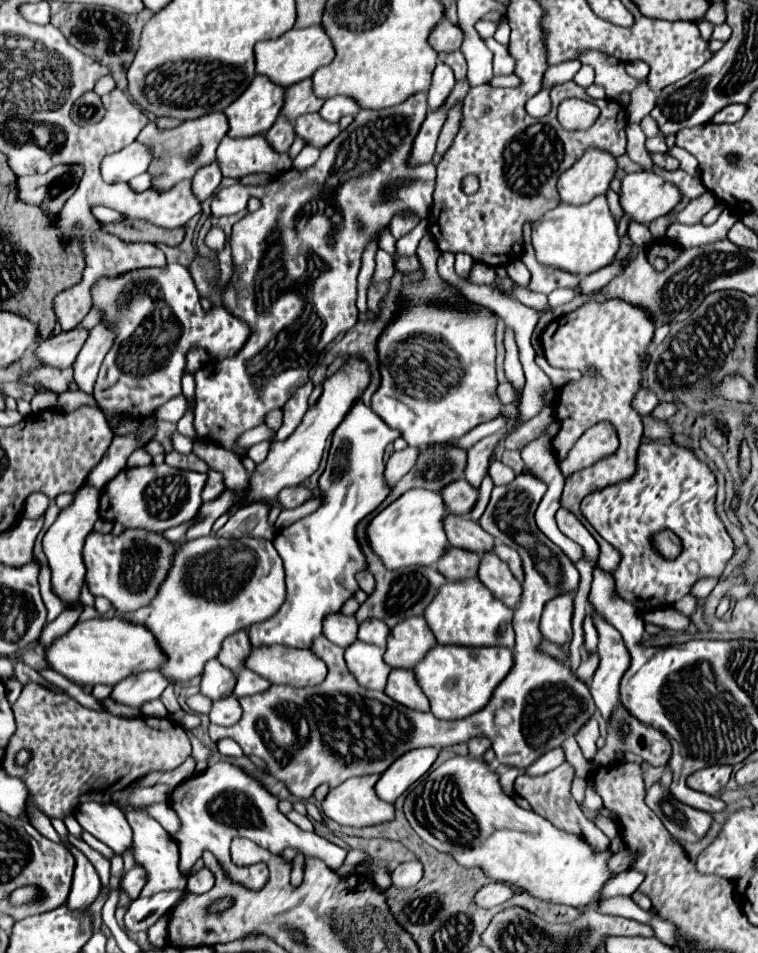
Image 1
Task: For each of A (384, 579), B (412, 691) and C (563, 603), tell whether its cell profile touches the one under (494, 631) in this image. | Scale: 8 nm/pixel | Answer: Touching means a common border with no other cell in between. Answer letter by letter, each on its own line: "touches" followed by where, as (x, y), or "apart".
A: touches (434, 597)
B: apart
C: apart

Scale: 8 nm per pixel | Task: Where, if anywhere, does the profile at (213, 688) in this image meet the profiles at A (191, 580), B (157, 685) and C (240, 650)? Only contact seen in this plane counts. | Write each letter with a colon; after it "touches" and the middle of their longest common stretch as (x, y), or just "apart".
A: touches (205, 664)
B: apart
C: touches (225, 666)

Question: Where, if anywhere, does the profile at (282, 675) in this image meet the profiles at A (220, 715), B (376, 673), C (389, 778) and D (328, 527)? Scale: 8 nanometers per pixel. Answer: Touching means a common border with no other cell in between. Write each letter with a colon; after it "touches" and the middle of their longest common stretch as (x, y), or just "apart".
A: apart
B: apart
C: apart
D: touches (283, 644)

